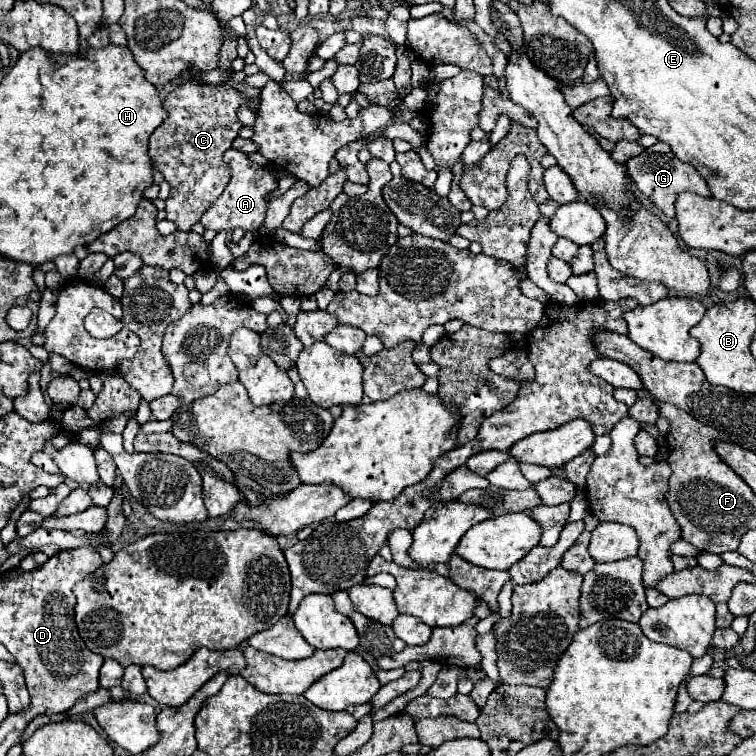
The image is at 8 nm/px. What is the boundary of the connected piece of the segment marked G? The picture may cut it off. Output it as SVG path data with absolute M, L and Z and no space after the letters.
M662 141L656 143L656 145L652 145L652 147L648 147L642 155L630 159L630 161L626 163L626 169L628 169L630 177L634 179L636 187L638 187L646 197L650 197L650 199L656 203L656 207L662 209L668 217L674 217L674 215L676 215L676 197L678 197L682 191L694 191L694 193L698 193L698 195L702 195L702 197L708 197L708 185L706 185L706 181L700 177L700 173L698 173L692 165L688 165L688 163L672 157L670 145L666 145L666 143L662 143Z

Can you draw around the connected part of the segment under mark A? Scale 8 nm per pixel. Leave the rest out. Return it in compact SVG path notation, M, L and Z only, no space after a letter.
M228 149L224 153L224 161L232 169L232 179L230 179L228 187L224 189L224 193L202 215L200 223L206 229L212 229L212 231L222 231L222 229L232 231L236 227L242 227L244 231L256 231L262 225L264 217L266 217L266 209L268 209L266 197L274 189L278 189L278 181L266 167L256 165L254 161L248 159L248 155L244 155L244 153L236 151L236 149Z

